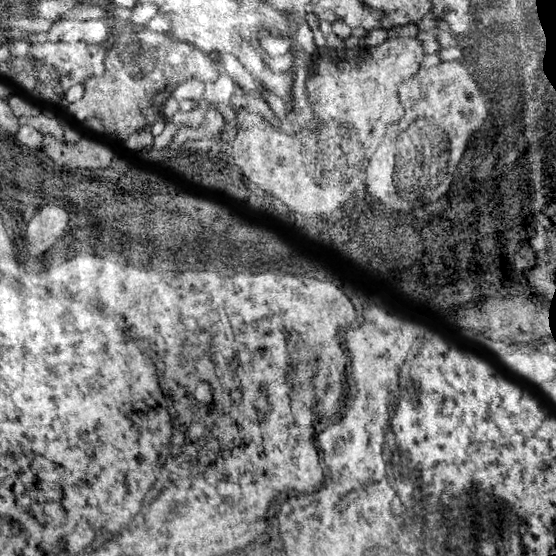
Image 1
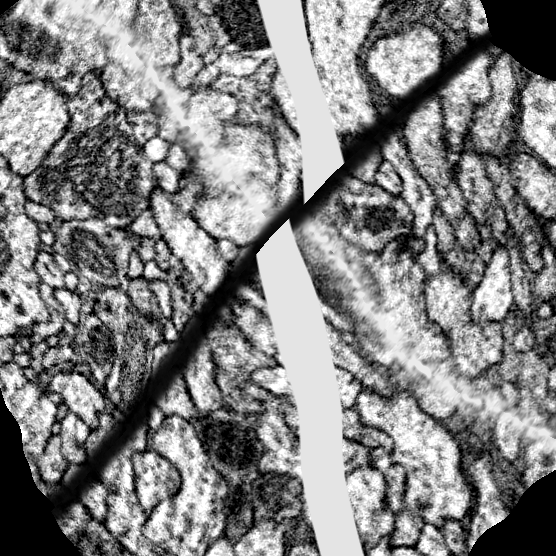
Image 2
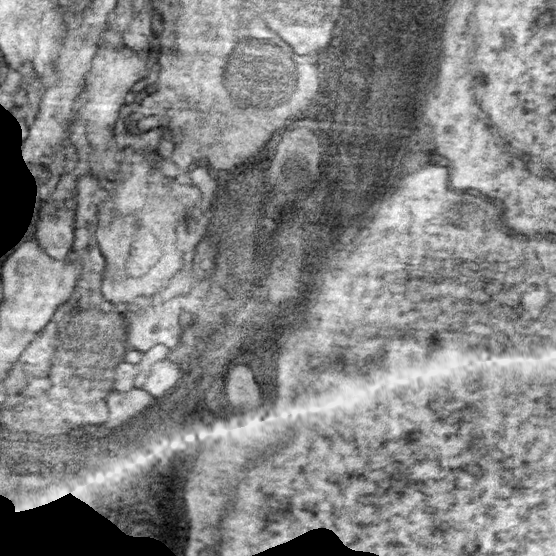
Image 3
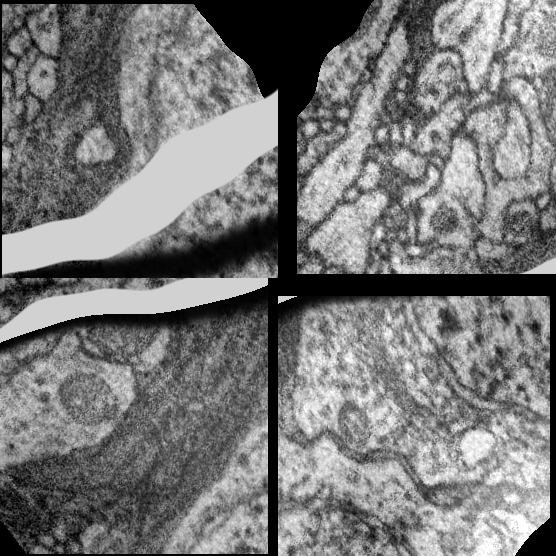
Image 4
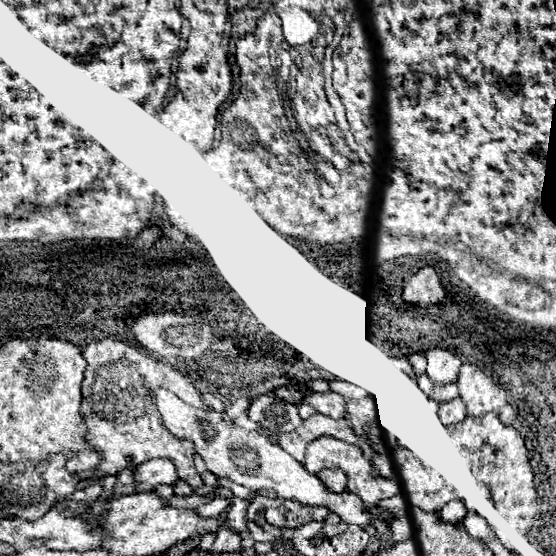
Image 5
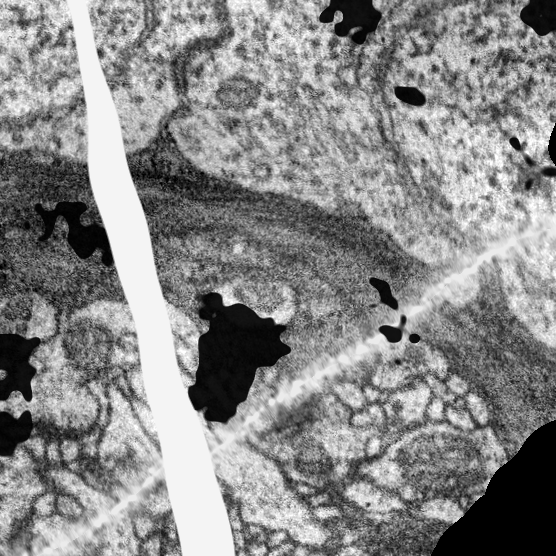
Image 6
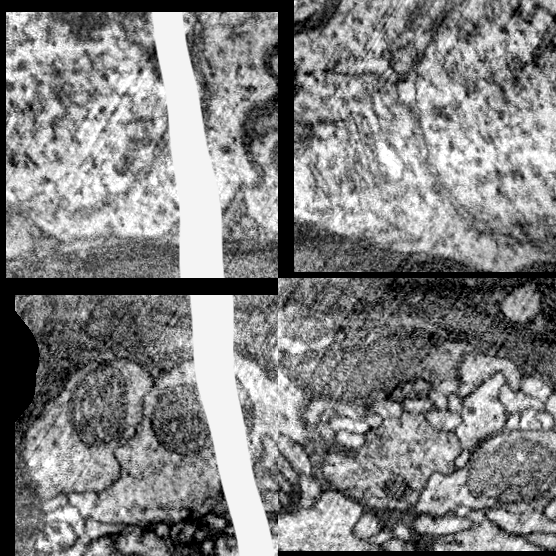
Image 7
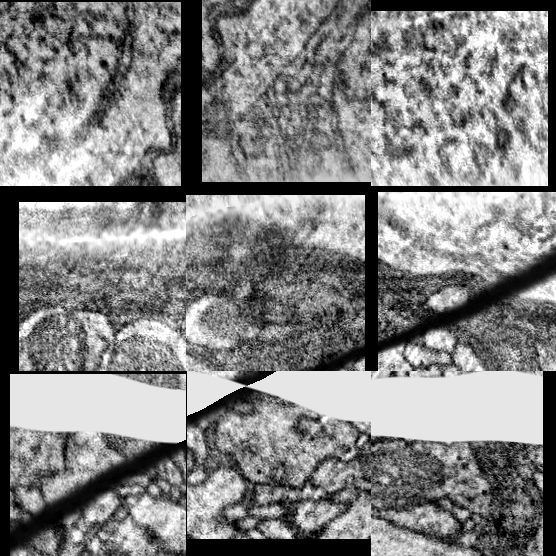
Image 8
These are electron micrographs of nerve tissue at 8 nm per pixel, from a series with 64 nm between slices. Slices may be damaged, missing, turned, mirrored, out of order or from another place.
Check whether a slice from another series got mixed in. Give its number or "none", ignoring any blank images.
2

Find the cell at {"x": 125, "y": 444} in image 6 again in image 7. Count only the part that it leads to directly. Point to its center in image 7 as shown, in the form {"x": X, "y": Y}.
{"x": 325, "y": 534}

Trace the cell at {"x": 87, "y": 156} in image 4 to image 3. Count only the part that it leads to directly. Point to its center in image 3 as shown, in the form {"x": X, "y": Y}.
{"x": 241, "y": 388}

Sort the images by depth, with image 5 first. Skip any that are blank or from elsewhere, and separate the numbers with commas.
5, 4, 3, 8, 7, 1, 6

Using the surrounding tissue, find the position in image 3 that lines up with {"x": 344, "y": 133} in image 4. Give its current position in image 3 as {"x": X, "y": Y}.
{"x": 38, "y": 123}

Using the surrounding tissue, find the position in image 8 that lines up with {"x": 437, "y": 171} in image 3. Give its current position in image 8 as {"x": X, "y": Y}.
{"x": 159, "y": 169}

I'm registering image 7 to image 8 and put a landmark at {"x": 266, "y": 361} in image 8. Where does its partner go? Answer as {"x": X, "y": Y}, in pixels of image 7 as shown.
{"x": 332, "y": 365}

